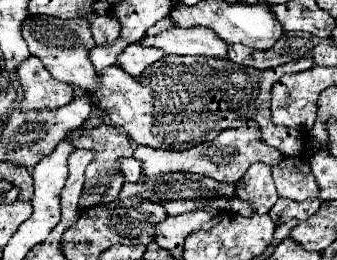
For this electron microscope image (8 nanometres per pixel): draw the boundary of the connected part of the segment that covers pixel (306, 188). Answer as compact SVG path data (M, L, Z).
M298 156L284 158L280 164L272 166L272 178L280 198L302 202L318 196L318 184L310 172L310 166Z

